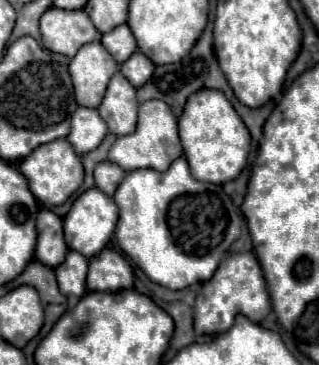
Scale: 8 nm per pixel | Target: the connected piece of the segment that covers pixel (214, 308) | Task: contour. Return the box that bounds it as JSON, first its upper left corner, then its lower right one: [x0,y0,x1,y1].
[195,253,271,335]

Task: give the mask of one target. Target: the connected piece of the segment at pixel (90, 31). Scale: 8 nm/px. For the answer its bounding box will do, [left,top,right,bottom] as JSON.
[39,7,97,57]

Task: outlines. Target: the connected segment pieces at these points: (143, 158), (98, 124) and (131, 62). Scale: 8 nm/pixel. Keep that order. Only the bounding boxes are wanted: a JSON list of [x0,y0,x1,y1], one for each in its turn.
[[109,99,183,171],[67,107,107,155],[121,51,155,87]]

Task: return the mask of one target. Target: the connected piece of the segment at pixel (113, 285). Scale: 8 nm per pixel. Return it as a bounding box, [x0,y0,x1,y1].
[89,249,133,291]

